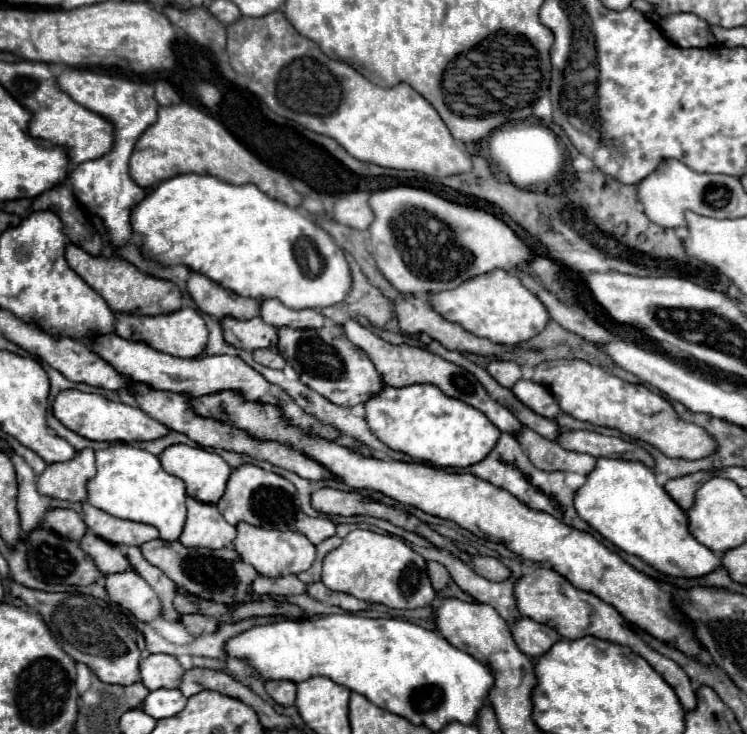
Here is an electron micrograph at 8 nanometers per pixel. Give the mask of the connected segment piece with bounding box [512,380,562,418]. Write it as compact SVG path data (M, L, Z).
M518 380L512 392L514 396L518 396L520 402L524 402L530 410L534 410L540 416L546 416L546 418L562 416L562 410L558 402L554 400L554 396L548 392L548 388L534 380Z

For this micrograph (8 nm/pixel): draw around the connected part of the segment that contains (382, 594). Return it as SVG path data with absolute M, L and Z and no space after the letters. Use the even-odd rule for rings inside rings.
M352 530L342 546L324 558L322 582L334 592L346 592L360 600L384 604L398 610L414 610L430 606L436 592L426 572L426 560L414 552L404 540L390 534L376 534L370 530Z

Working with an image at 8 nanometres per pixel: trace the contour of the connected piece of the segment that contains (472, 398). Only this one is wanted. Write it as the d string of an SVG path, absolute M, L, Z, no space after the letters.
M348 320L342 328L344 328L344 334L350 338L350 342L354 342L358 348L362 348L368 354L368 358L372 360L376 370L382 374L386 386L404 388L404 386L412 386L412 384L434 384L446 396L462 400L466 404L474 406L476 410L484 412L490 418L490 422L494 422L502 432L512 434L512 436L518 436L518 432L522 432L524 426L520 424L520 420L508 408L502 408L502 404L498 404L494 398L490 398L490 394L482 388L482 384L478 384L476 376L466 372L464 368L450 364L424 348L414 348L414 346L406 346L406 344L392 346L392 344L384 342L380 336L376 336L372 330L364 328L358 320Z

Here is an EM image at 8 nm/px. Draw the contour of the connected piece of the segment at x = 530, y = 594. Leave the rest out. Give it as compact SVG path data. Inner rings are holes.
M538 568L532 574L520 578L516 582L514 596L516 596L520 616L528 616L536 622L552 626L562 638L578 640L584 636L596 636L596 638L602 638L608 642L616 642L620 646L628 646L632 652L640 654L674 688L674 692L678 694L686 712L696 708L696 690L694 690L690 678L686 676L686 672L682 672L682 668L678 664L674 664L670 658L654 652L632 628L628 628L622 622L624 618L618 614L618 610L614 606L602 602L598 596L574 588L562 574L554 572L552 568Z

